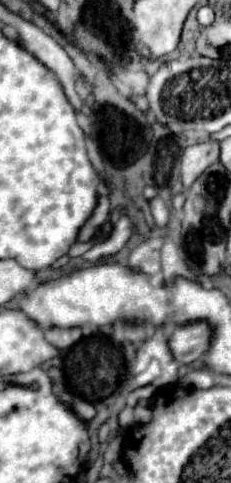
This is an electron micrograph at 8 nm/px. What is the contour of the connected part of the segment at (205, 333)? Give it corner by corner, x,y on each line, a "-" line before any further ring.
190,322
178,326
170,338
168,348
178,364
190,364
206,354
212,330
206,322

